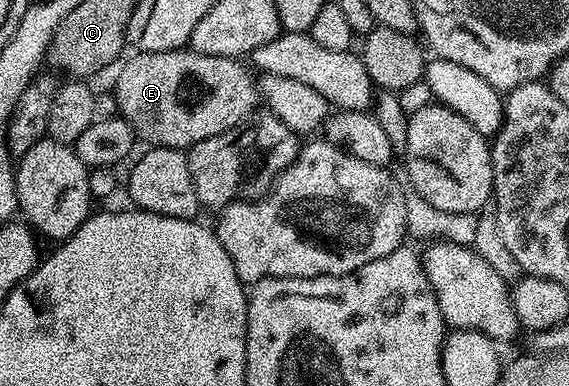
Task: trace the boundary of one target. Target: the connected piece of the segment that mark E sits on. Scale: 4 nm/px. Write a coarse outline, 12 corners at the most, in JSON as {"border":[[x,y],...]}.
{"border":[[139,51],[114,94],[148,144],[189,149],[256,114],[246,62]]}

